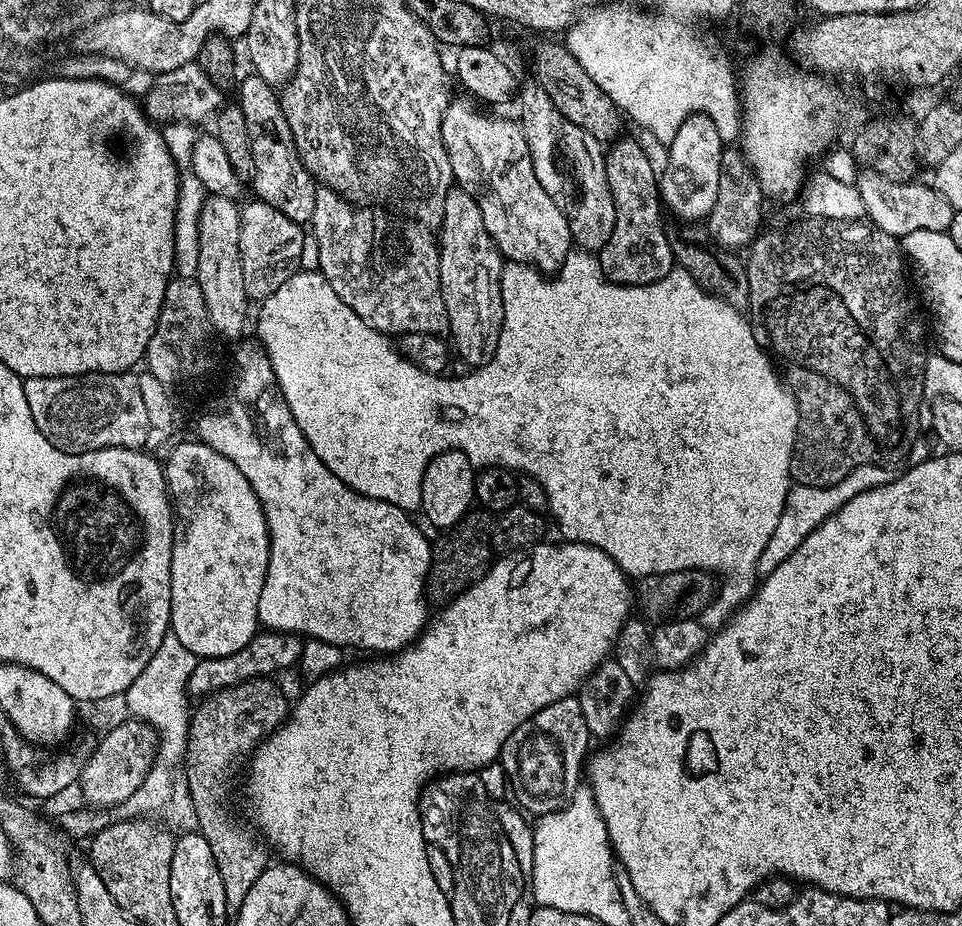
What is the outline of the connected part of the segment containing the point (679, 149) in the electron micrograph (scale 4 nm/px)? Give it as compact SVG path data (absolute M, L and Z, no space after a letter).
M691 116L682 122L678 134L667 145L668 165L659 173L658 187L665 209L668 208L680 222L704 222L714 210L718 199L718 178L720 163L726 142L718 134L714 122L708 116Z

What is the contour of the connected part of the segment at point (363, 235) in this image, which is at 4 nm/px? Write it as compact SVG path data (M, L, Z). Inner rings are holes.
M333 188L316 189L310 236L316 239L318 270L334 286L334 294L372 329L389 337L399 338L407 332L447 333L448 315L440 289L440 249L433 233L431 236L431 231L419 223L404 218L391 220L352 204Z

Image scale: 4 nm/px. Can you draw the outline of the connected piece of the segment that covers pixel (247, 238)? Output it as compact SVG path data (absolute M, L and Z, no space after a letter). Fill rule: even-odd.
M261 200L253 201L241 209L239 253L242 255L246 294L251 301L262 302L299 269L297 260L304 252L306 232L280 210Z

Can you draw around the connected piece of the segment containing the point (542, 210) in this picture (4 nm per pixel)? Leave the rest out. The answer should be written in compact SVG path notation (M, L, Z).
M453 99L444 112L440 133L444 149L448 151L453 181L463 188L466 194L470 194L474 202L478 202L478 210L482 210L482 222L486 222L486 230L490 238L494 238L505 261L528 264L545 274L559 272L568 253L574 248L570 226L554 198L550 198L550 194L542 190L534 174L530 146L519 123L515 119L503 120L500 116L487 116L484 112L475 112L466 101Z

